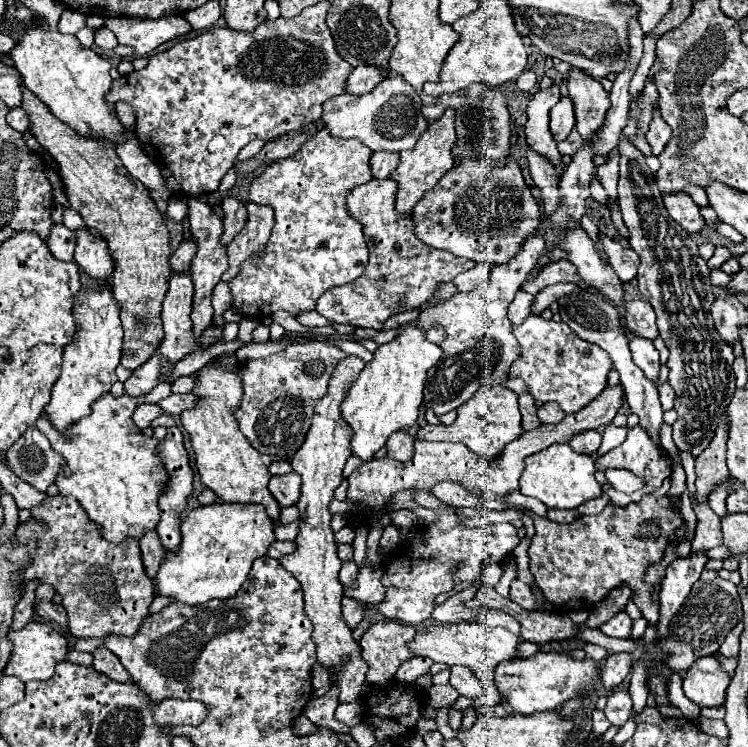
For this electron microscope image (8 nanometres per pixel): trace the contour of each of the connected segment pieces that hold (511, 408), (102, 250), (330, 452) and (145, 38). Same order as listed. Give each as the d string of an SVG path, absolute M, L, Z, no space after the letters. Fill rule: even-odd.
M485 386L475 392L463 406L457 408L457 420L451 426L427 424L419 430L417 438L423 440L449 440L449 442L463 442L471 452L483 456L485 460L495 460L503 446L515 440L521 434L521 414L517 406L517 394L507 386Z
M89 228L75 230L77 236L77 248L75 248L75 262L95 280L109 282L109 276L113 272L113 260L107 252L107 242L93 236Z
M347 356L335 364L335 372L329 378L327 394L315 404L315 412L311 418L311 428L303 446L291 458L293 470L301 476L301 496L297 508L301 512L301 528L295 538L297 550L289 556L283 556L279 562L287 568L303 586L305 592L305 614L313 624L313 642L317 648L317 662L329 672L333 684L339 688L339 702L355 702L359 700L359 692L365 682L367 664L361 660L361 646L353 640L349 626L341 616L341 598L343 586L339 582L341 560L337 556L337 544L333 538L333 530L329 526L331 514L327 510L333 490L341 484L341 470L345 460L351 456L351 426L343 422L341 402L345 400L347 384L355 378L365 362L359 356ZM347 658L347 660L343 660Z
M183 16L143 20L143 18L107 18L105 26L111 28L119 44L127 44L135 54L145 56L157 46L175 40L191 30Z

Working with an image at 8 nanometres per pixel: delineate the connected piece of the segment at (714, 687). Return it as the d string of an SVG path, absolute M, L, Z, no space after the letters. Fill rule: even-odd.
M705 656L687 670L683 678L683 692L699 708L719 708L725 702L729 680L731 678L723 672L717 660L713 656Z

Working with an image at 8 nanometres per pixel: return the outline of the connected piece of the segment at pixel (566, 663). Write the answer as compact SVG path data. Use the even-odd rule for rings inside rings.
M537 652L531 658L513 658L511 662L501 662L495 672L495 684L501 700L511 706L517 714L533 714L559 708L565 700L577 694L589 694L599 684L597 662L593 658L575 660L559 652Z

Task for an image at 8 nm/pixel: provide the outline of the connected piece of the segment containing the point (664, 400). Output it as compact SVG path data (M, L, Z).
M667 382L663 386L659 386L659 394L661 394L661 406L663 410L671 410L673 408L673 398L675 398L675 392L671 386L667 386Z

